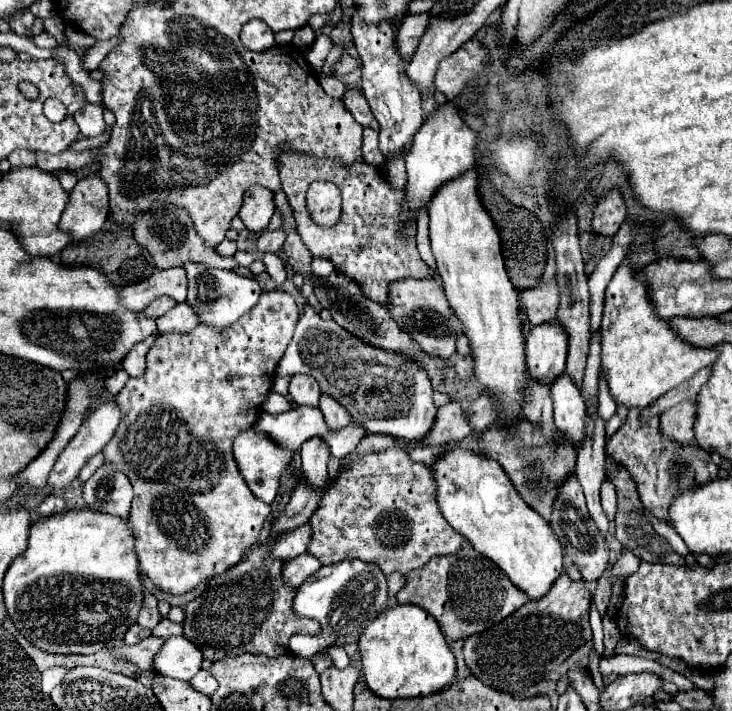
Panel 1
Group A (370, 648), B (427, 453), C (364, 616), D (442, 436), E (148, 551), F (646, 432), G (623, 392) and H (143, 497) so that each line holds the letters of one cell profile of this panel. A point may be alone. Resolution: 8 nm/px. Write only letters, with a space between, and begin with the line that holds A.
A
B
C
D
E H
F
G

